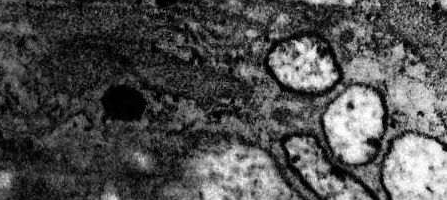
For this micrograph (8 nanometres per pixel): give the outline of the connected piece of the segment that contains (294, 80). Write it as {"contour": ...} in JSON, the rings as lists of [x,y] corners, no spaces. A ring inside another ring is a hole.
{"contour":[[[299,34],[289,40],[277,42],[267,56],[267,66],[279,84],[301,94],[321,94],[333,88],[333,84],[339,80],[339,68],[333,60],[331,48],[327,40],[317,34]]]}

